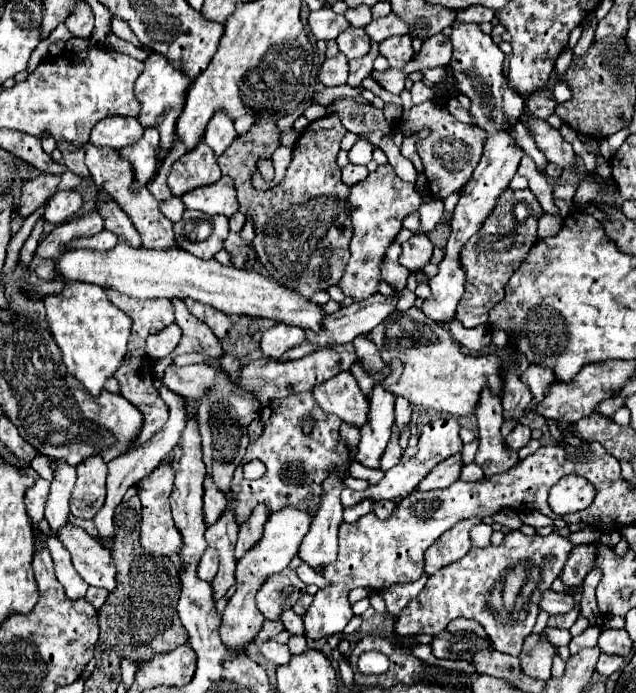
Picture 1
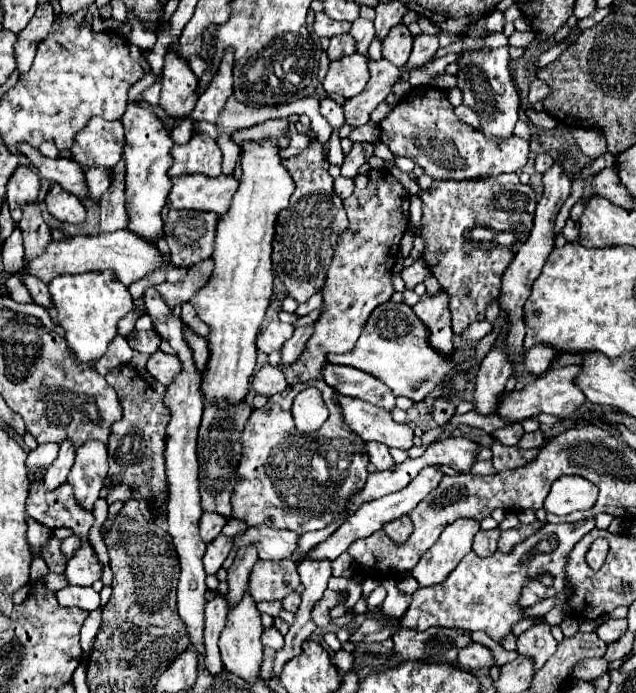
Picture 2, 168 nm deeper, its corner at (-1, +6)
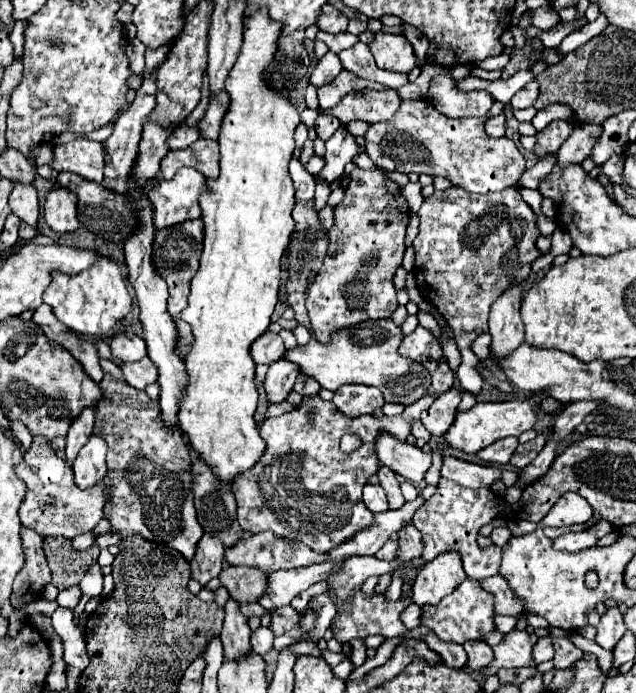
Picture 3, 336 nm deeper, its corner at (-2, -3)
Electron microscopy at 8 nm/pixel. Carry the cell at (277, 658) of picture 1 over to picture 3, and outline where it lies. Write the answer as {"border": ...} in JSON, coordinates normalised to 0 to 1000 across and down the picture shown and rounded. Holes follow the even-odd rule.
{"border":[[[406,905],[403,911],[396,911],[396,939],[406,945],[415,945],[418,939],[428,937],[428,925],[431,925],[431,913],[421,905]]]}

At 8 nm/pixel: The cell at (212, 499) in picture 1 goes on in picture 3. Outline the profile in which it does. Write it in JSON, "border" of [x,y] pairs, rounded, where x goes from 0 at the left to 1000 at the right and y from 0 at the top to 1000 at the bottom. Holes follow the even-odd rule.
{"border":[[[318,772],[318,778],[308,786],[308,801],[299,810],[302,835],[308,835],[318,847],[324,847],[330,835],[346,830],[349,804],[352,804],[349,781],[343,781],[333,772]]]}

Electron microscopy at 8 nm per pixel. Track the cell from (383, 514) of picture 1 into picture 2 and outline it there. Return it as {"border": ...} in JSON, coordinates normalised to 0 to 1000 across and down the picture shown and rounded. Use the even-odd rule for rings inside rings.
{"border":[[[631,745],[624,750],[615,750],[615,756],[605,756],[602,762],[608,768],[612,776],[618,776],[624,785],[637,782],[649,765],[649,756],[646,756],[646,747],[643,745]]]}

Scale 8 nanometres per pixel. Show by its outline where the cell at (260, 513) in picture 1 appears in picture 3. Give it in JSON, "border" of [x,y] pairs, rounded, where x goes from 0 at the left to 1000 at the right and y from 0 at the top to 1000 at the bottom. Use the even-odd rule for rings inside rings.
{"border":[[[358,864],[355,870],[355,893],[346,913],[346,925],[352,931],[352,948],[362,954],[374,954],[396,942],[393,934],[393,905],[390,893],[377,885],[374,867]]]}

